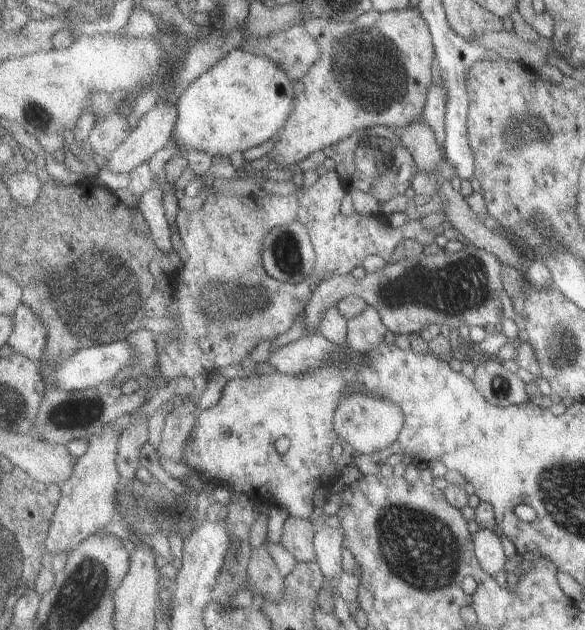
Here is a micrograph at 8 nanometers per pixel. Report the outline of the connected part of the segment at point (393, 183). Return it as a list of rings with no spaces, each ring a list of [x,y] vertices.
[[[375,126],[360,129],[324,150],[328,157],[335,161],[335,170],[342,178],[347,191],[361,190],[380,202],[388,202],[399,194],[411,194],[411,182],[420,171],[410,149],[403,145],[395,128]]]

